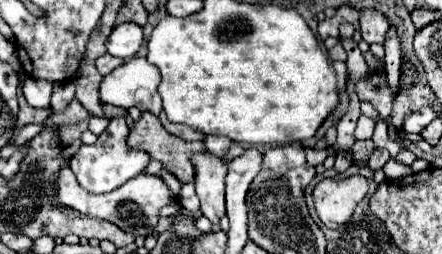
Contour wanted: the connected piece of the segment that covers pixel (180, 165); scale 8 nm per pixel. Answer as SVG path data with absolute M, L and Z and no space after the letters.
M147 112L141 116L141 120L135 122L133 130L129 132L127 144L131 148L145 150L183 184L195 180L195 168L191 158L195 154L207 154L203 142L185 142L169 134L157 116L149 116Z

